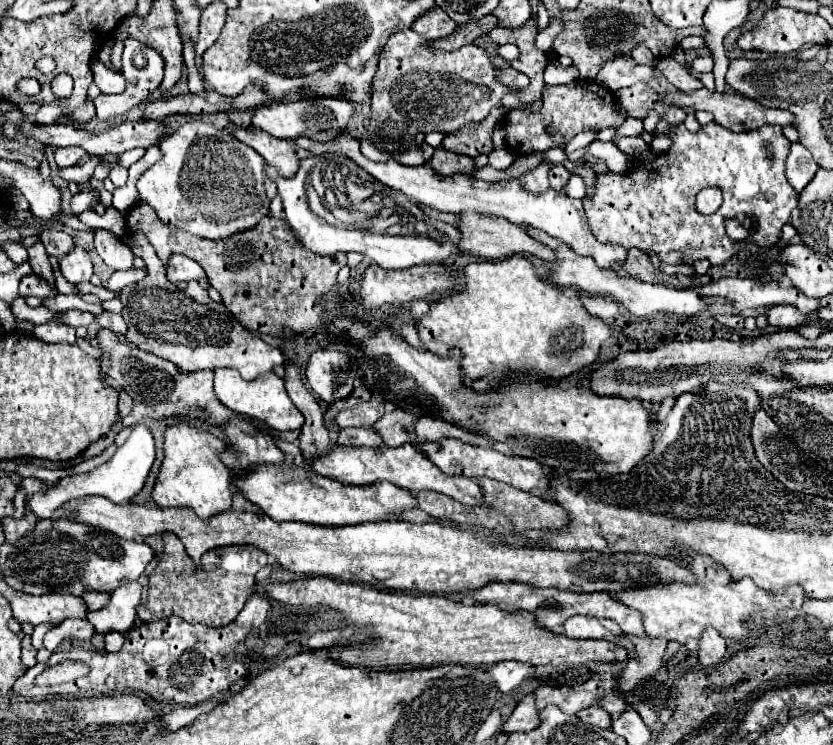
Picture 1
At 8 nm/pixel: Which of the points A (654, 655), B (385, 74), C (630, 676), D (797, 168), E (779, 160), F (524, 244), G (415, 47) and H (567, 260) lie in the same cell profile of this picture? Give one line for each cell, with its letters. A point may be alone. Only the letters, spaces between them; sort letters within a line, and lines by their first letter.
A C
B G
D
E
F
H

